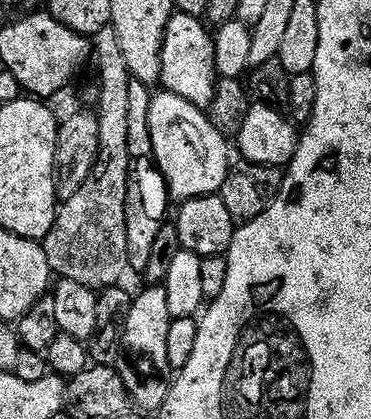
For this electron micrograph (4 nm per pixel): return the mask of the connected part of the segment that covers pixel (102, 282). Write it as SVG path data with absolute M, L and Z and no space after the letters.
M113 26L100 29L100 33L93 36L92 55L96 63L98 59L96 114L100 121L100 149L96 165L92 165L92 173L88 173L88 181L80 185L76 197L58 207L56 221L41 245L51 272L58 279L105 289L119 286L130 271L126 198L132 166L132 152L128 149L128 89L132 76Z

